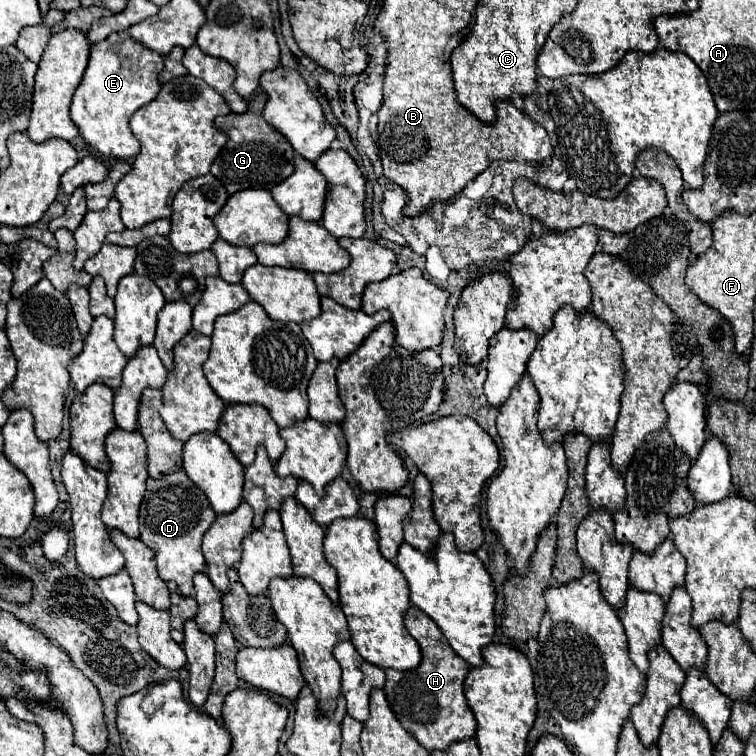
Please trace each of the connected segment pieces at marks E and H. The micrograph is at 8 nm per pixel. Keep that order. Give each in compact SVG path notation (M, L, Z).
M113 32L103 42L91 46L89 66L71 102L71 120L77 124L81 136L103 156L127 160L139 154L139 140L129 128L129 118L141 106L155 100L161 88L161 70L161 54L133 40L129 32Z
M411 606L405 612L405 626L409 634L417 640L421 648L421 664L407 672L385 670L385 696L391 704L397 720L409 730L421 746L431 750L445 750L451 742L467 740L475 736L475 716L463 694L463 680L469 672L469 664L459 658L437 624L421 612L417 606Z

